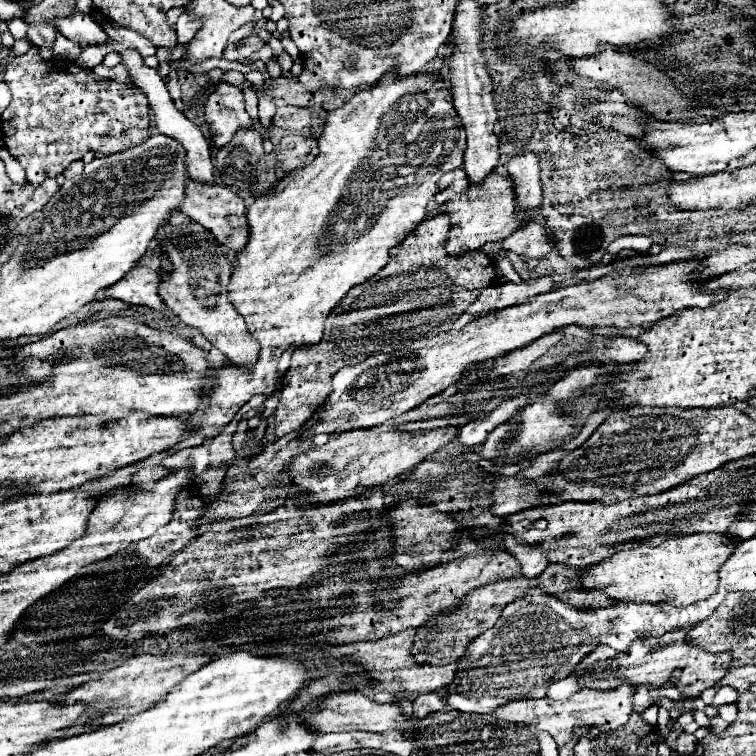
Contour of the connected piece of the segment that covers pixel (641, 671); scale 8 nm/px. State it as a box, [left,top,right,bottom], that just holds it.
[575,629,731,697]

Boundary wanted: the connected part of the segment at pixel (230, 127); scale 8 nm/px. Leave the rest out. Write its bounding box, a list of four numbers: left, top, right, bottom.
[205,83,253,147]

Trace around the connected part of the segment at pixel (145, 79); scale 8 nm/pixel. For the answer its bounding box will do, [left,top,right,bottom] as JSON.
[109,41,215,185]

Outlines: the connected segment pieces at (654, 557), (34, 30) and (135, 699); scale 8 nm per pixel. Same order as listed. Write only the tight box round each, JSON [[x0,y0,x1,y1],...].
[[575,533,737,605],[27,19,57,47],[57,653,213,725]]

